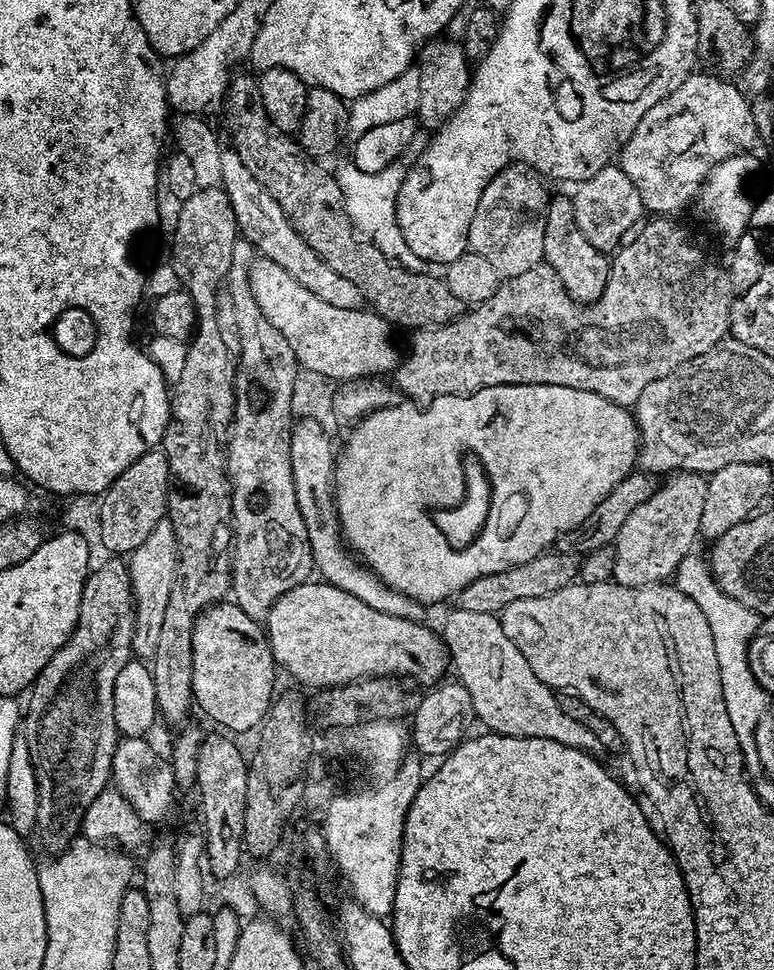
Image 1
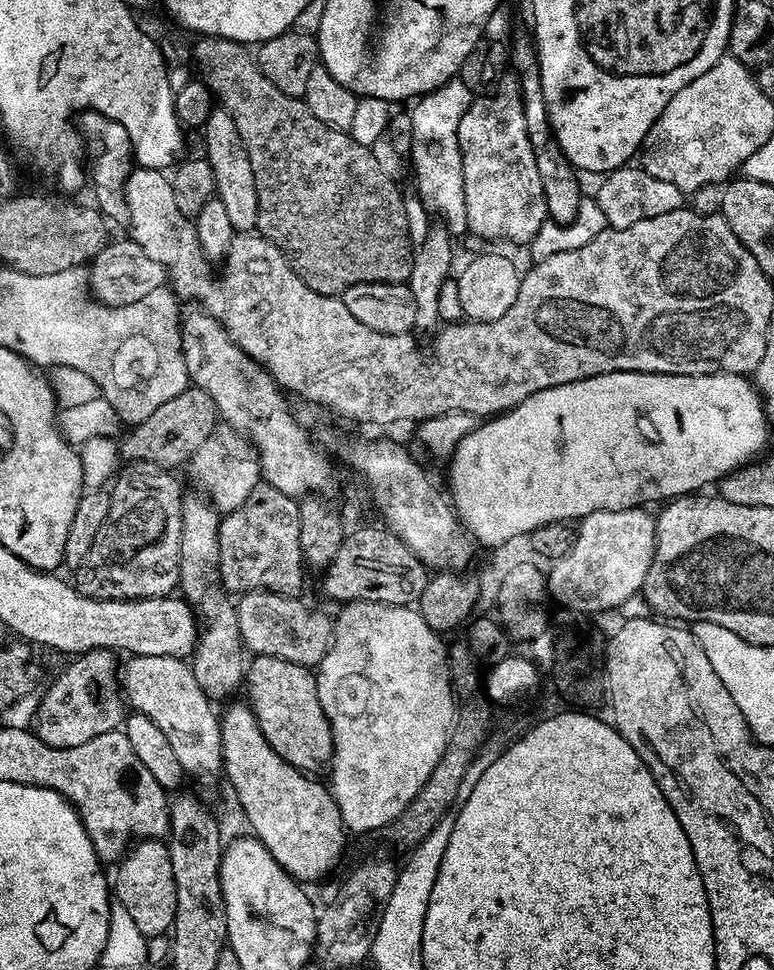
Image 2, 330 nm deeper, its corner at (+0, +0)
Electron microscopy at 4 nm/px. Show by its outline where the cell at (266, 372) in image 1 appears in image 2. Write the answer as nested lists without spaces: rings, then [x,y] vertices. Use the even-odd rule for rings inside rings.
[[[224,106],[213,107],[210,118],[206,118],[204,123],[202,135],[205,152],[203,155],[216,183],[214,192],[222,206],[226,206],[230,226],[237,233],[251,233],[258,222],[258,190],[254,190],[254,170],[250,166],[246,146],[242,146],[242,138],[238,138],[238,126],[234,126],[231,111]]]

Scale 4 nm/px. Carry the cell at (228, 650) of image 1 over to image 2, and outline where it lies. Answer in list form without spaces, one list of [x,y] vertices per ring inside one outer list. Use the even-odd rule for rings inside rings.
[[[253,655],[246,668],[247,703],[256,716],[266,742],[290,766],[300,772],[320,774],[332,763],[330,722],[318,702],[318,686],[313,669],[286,662],[282,658]]]

